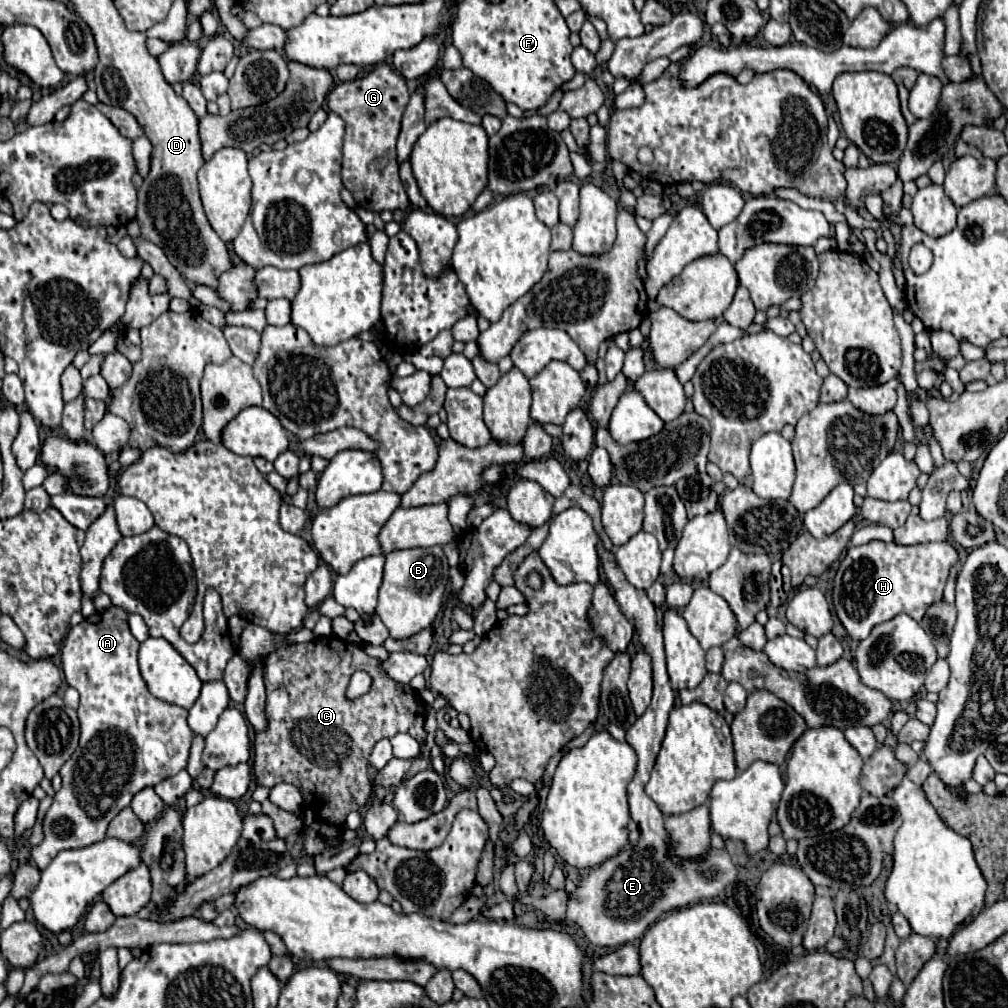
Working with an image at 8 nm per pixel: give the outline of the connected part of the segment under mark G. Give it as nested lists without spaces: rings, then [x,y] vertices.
[[[380,65],[362,79],[338,83],[328,93],[328,109],[338,113],[346,123],[342,181],[356,199],[356,205],[366,211],[406,211],[406,191],[396,163],[396,139],[408,99],[410,91],[404,77],[390,65]]]

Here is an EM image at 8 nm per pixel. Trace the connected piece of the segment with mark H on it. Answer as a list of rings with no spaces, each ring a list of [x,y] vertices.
[[[870,541],[866,545],[850,547],[834,577],[832,603],[836,615],[854,641],[866,639],[874,625],[890,621],[900,613],[906,613],[920,623],[926,609],[934,605],[934,601],[942,599],[950,567],[956,561],[958,553],[948,541],[920,543],[908,547],[884,541]]]

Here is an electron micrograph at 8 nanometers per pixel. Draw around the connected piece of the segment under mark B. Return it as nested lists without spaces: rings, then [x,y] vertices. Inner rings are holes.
[[[442,547],[404,549],[386,555],[384,581],[378,595],[376,613],[384,621],[392,639],[408,639],[432,627],[448,587],[448,561]]]

